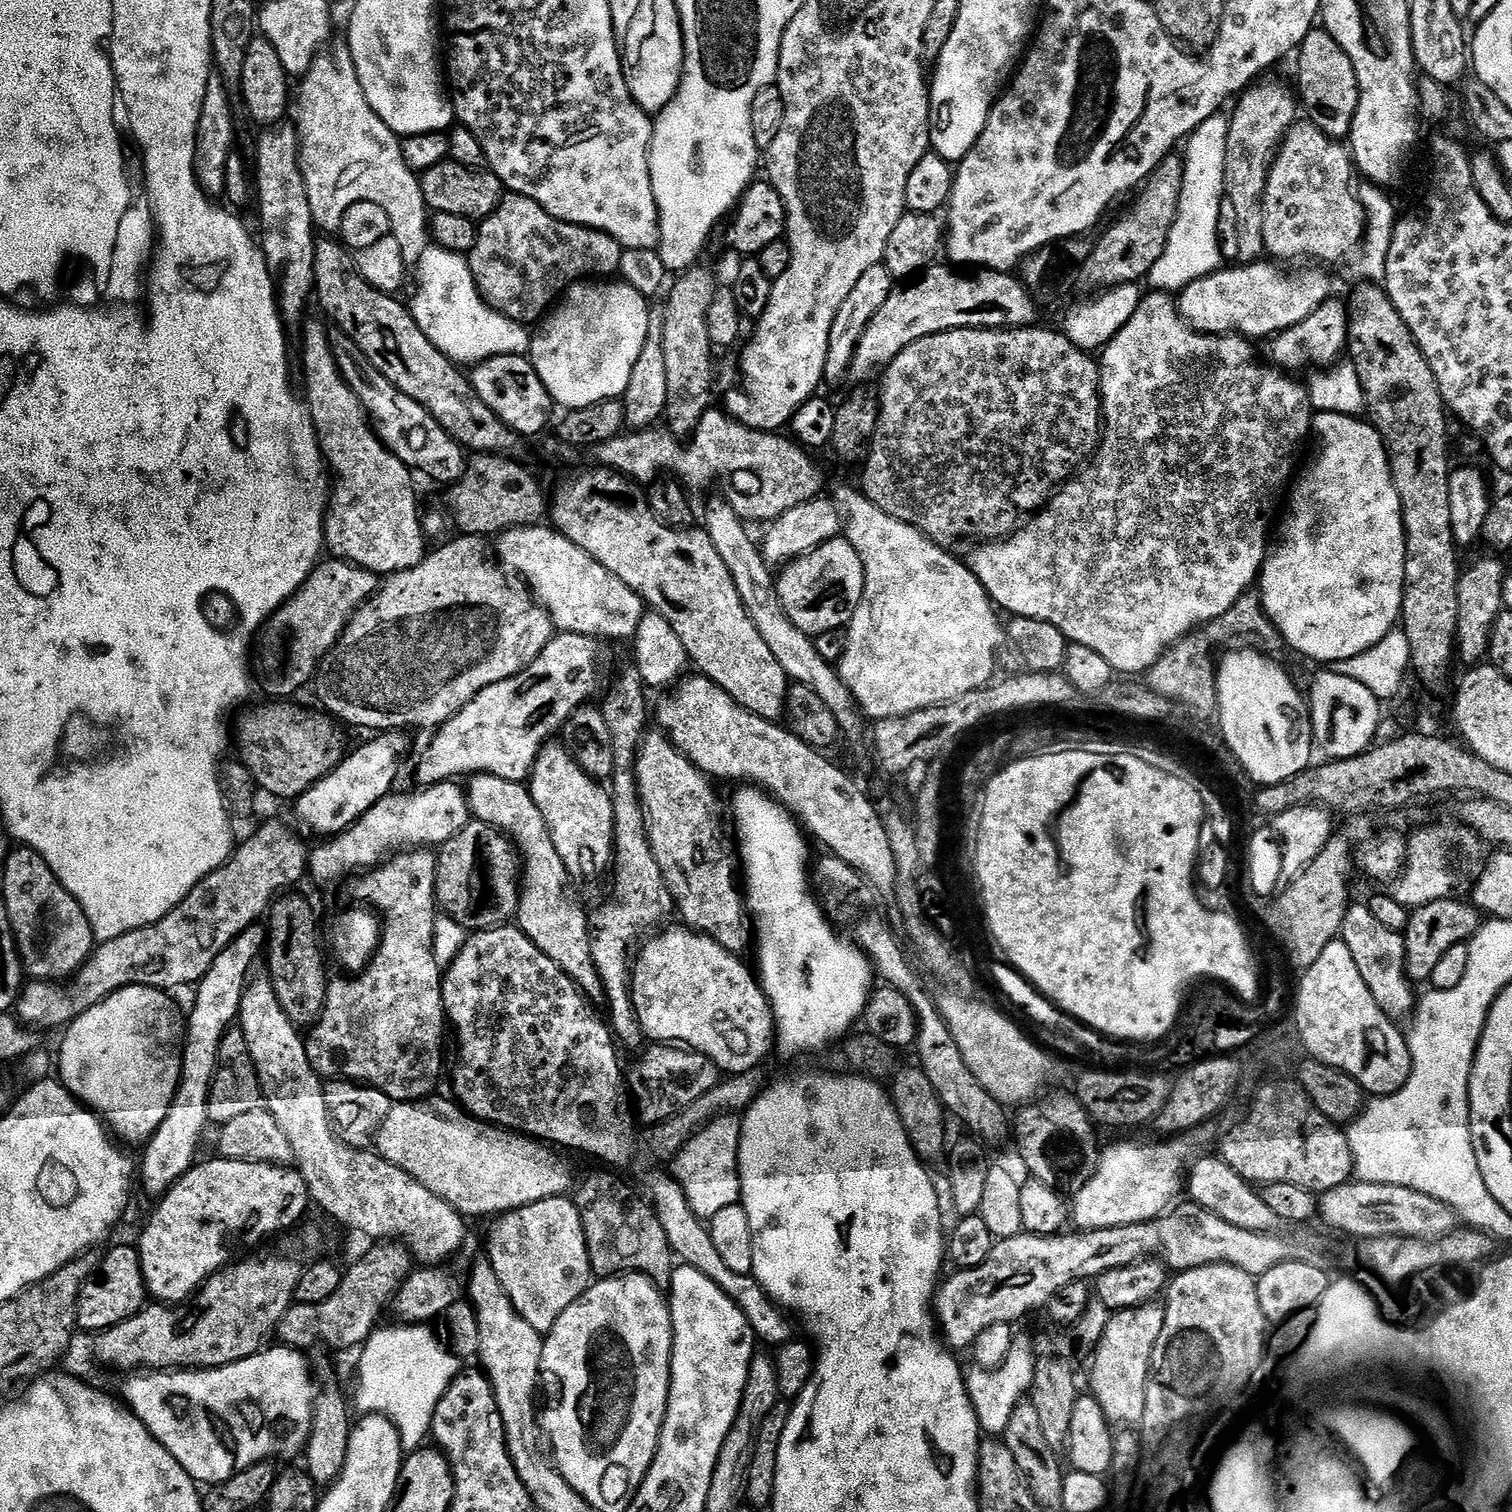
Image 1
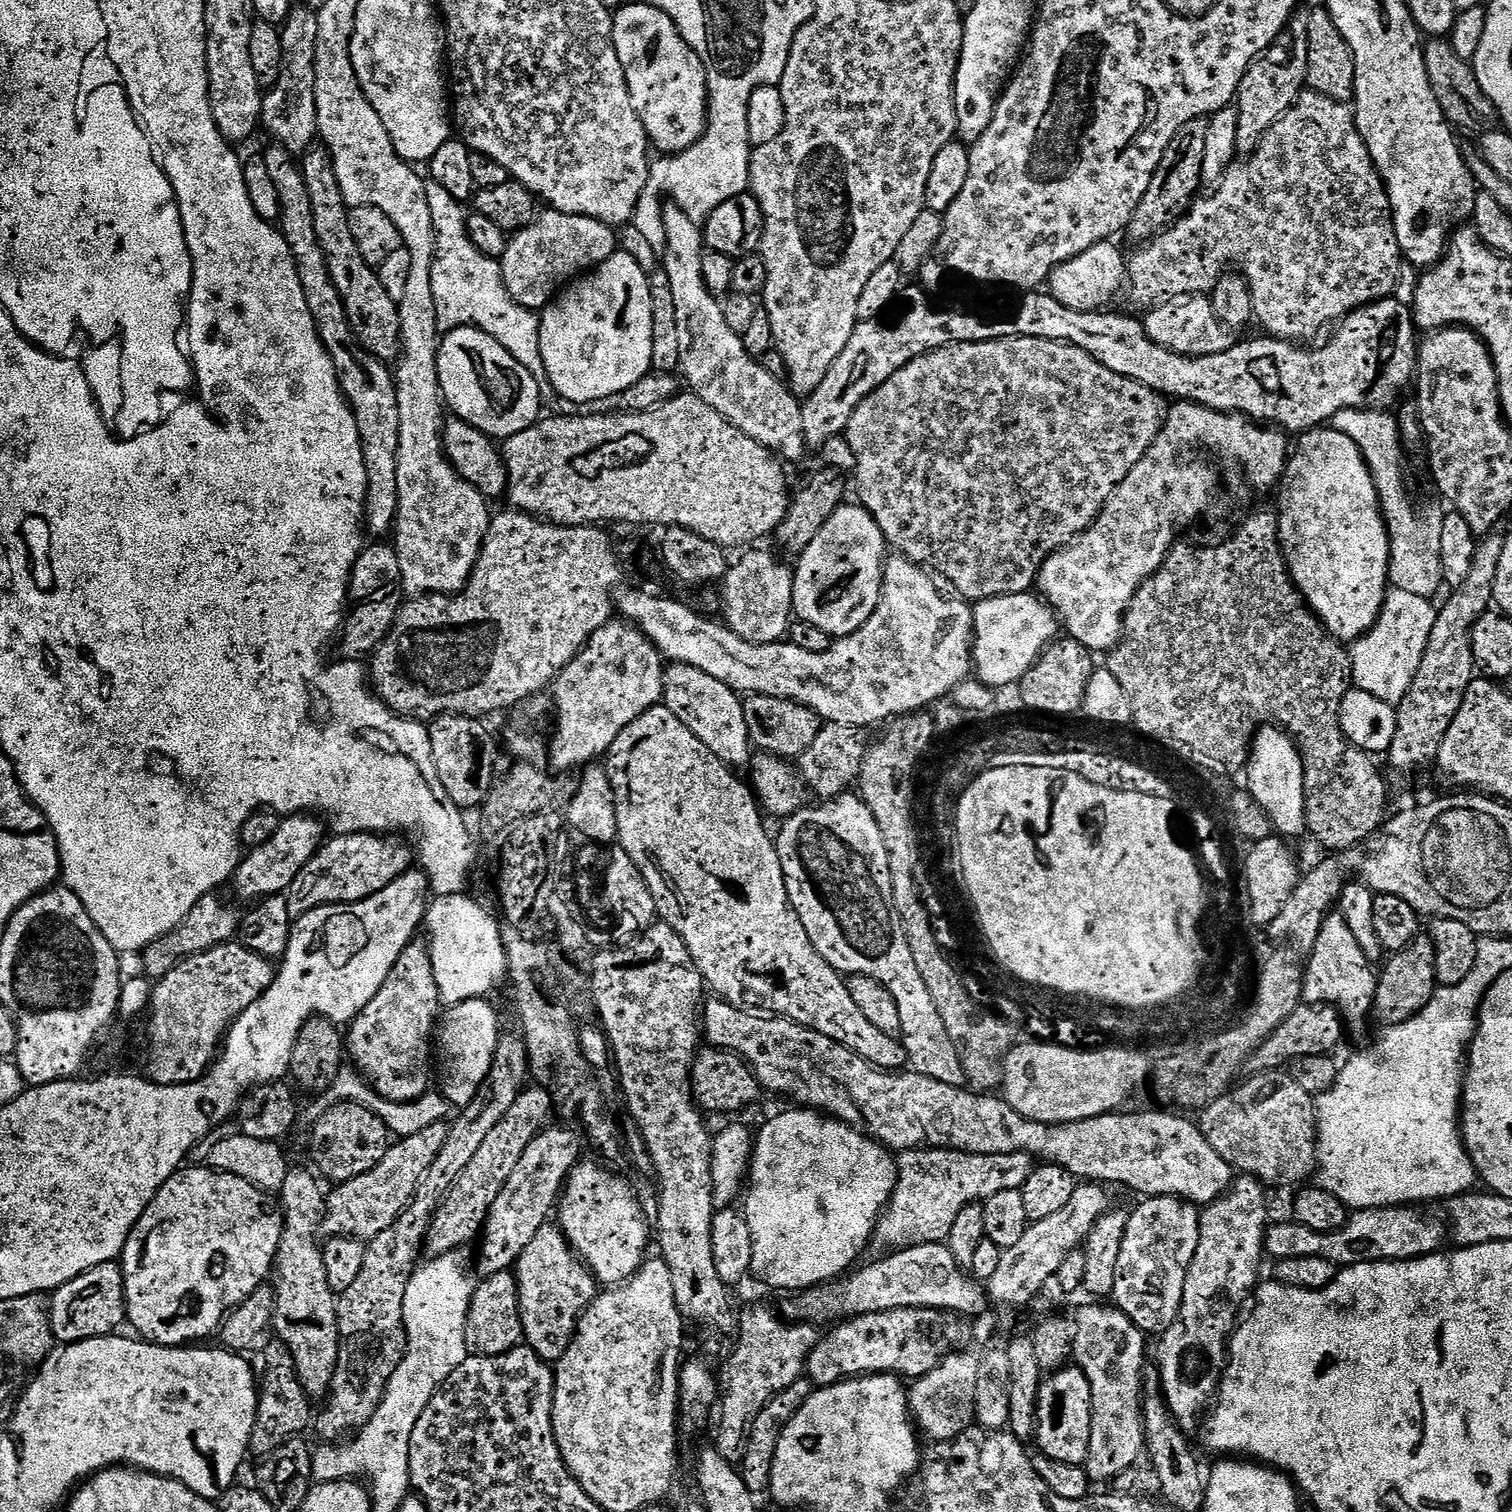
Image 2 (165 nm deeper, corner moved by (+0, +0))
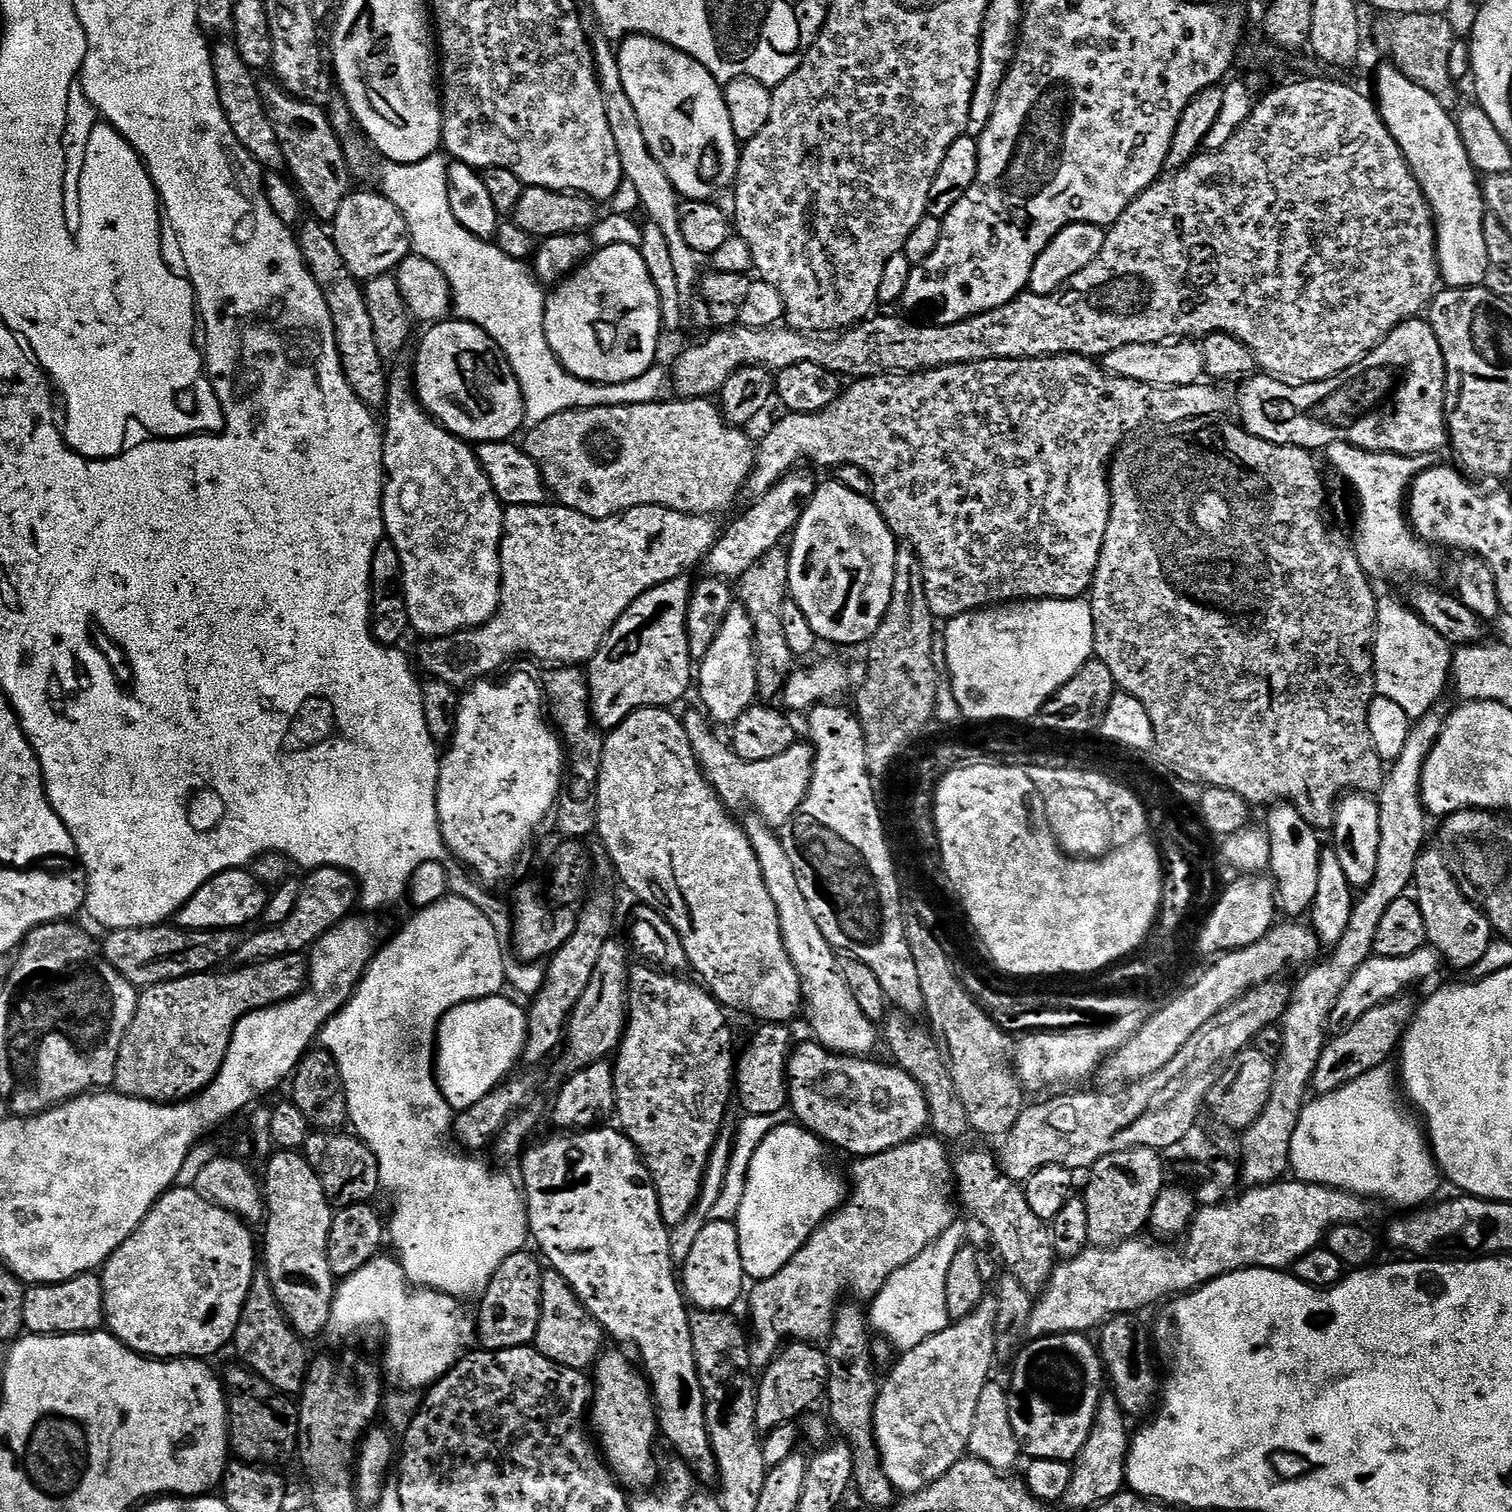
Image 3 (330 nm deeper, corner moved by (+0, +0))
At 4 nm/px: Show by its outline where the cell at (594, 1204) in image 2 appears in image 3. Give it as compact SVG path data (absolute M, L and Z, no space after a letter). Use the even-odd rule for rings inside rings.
M600 1127L576 1130L571 1134L556 1134L553 1140L533 1143L519 1157L528 1230L534 1244L536 1240L540 1247L539 1255L546 1264L548 1259L547 1267L568 1283L592 1319L618 1343L632 1344L633 1350L640 1355L644 1363L642 1372L650 1385L650 1395L656 1405L658 1428L663 1439L665 1436L672 1443L676 1451L673 1453L691 1468L692 1475L701 1485L712 1486L718 1480L716 1459L706 1430L704 1395L692 1353L688 1326L690 1312L686 1307L686 1297L678 1287L677 1277L676 1280L672 1277L674 1268L670 1263L670 1228L660 1217L656 1190L650 1183L648 1170L636 1147L615 1127Z

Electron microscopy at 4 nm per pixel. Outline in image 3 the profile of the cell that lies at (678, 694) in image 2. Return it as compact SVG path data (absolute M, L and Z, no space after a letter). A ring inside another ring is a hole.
M757 814L750 816L742 822L742 827L759 862L770 902L774 902L776 907L784 949L792 963L792 969L796 971L796 979L800 982L802 1004L805 1009L808 1007L808 1024L816 1035L813 1036L815 1043L842 1056L867 1057L876 1040L878 1044L877 1025L868 1020L862 1010L858 1010L854 996L850 994L838 967L838 960L836 964L837 953L822 938L820 931L805 912L804 901L800 899L791 878L792 867L777 833Z

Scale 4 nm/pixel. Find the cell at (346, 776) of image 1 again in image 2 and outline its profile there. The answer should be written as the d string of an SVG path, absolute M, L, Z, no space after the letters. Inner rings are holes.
M288 814L280 820L278 830L270 834L262 846L251 849L248 857L237 863L234 879L230 888L233 888L242 899L247 902L256 902L265 896L278 896L287 893L290 882L298 878L298 870L314 858L321 844L325 843L326 828L315 815L312 814Z

